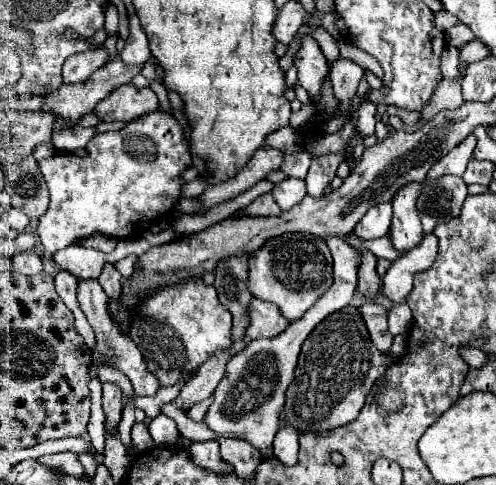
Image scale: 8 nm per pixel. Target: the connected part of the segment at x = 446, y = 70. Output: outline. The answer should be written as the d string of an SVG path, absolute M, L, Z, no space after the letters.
M446 44L442 54L442 74L446 80L458 80L458 50L452 44Z

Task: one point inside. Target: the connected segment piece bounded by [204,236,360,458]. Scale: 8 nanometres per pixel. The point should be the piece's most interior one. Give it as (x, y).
(247, 404)

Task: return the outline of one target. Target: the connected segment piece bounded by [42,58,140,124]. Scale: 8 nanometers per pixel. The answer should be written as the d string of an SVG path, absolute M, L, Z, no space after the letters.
M120 58L106 62L100 70L96 70L86 82L82 84L62 84L50 96L44 98L42 110L56 112L74 124L82 114L92 112L94 106L104 100L114 88L128 84L140 68L126 68Z

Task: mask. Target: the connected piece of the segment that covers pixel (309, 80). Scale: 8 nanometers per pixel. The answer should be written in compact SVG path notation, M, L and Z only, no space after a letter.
M306 36L302 40L302 48L296 54L296 66L298 66L298 82L302 88L306 88L306 92L312 98L318 98L322 92L322 86L330 74L330 64L324 58L320 46L316 44L314 38Z

